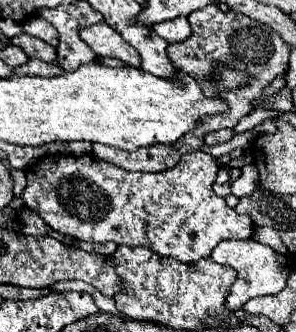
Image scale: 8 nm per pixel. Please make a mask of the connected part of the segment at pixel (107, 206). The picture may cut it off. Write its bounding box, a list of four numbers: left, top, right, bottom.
[21,150,253,264]

